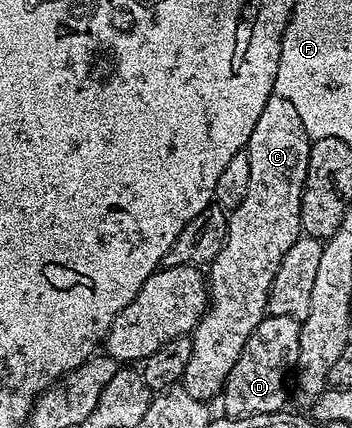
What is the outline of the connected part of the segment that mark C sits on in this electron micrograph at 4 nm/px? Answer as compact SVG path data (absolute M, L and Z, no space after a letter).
M270 97L244 150L252 170L248 192L244 194L244 203L229 214L224 247L220 247L220 255L208 266L206 314L198 320L190 337L192 356L188 367L184 367L180 385L194 399L210 403L221 394L232 367L236 367L236 359L240 359L240 351L244 351L244 343L248 343L248 335L268 316L268 291L276 271L280 271L280 259L303 236L300 207L311 144L292 103Z

